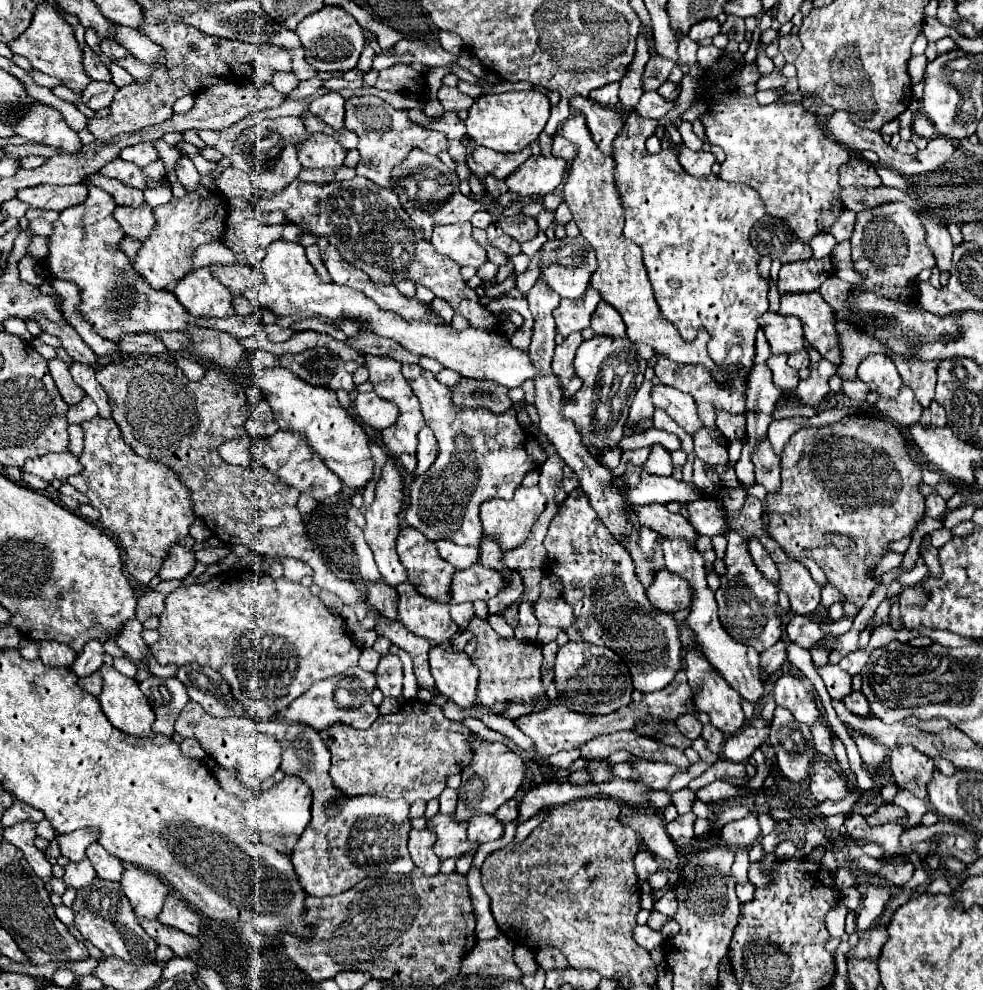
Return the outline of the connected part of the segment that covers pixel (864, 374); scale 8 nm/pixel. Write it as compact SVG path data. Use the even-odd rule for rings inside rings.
M872 354L858 366L858 378L870 386L878 396L896 396L902 386L902 378L894 362L884 354Z

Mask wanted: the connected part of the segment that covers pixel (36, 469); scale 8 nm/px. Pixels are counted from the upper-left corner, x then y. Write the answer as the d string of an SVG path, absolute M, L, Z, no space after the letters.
M68 450L58 452L58 454L46 454L46 456L40 456L40 458L34 458L34 460L26 460L22 470L28 472L28 474L34 474L34 476L46 480L46 482L66 480L68 476L82 472L78 456L74 456Z

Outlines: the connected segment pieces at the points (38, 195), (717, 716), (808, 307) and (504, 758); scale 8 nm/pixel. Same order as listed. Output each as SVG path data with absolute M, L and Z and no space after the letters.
M84 184L34 186L34 188L24 188L18 192L18 200L30 204L32 208L44 208L44 210L56 210L56 212L78 206L86 198L88 198L88 188Z
M694 650L688 652L686 664L688 664L688 682L696 690L696 710L706 712L710 716L710 724L716 726L726 736L734 736L738 730L742 730L746 718L740 706L740 700L742 700L740 694L734 688L730 688L730 684L720 676L720 672L712 670L712 664L698 652Z
M798 292L780 298L780 314L800 318L804 338L822 354L822 358L840 364L840 348L834 330L834 310L818 292Z
M472 740L472 764L462 772L462 786L458 788L456 818L468 820L468 814L492 814L498 806L512 800L526 780L526 760L502 742Z

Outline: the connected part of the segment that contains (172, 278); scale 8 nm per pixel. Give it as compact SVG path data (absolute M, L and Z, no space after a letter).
M198 186L196 192L186 192L182 198L172 198L164 206L154 208L156 228L152 236L144 240L142 250L134 258L134 268L150 282L152 288L166 288L178 282L192 270L192 254L198 246L208 242L220 242L226 230L228 198L218 188Z

